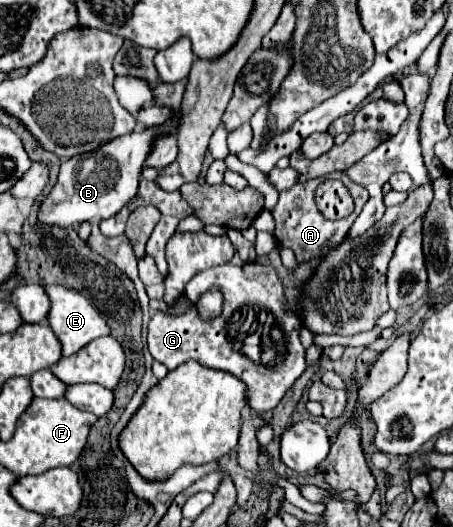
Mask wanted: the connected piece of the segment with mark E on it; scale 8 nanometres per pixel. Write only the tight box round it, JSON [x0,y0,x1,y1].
[46,286,110,356]

